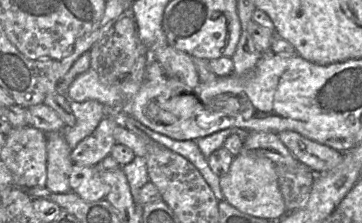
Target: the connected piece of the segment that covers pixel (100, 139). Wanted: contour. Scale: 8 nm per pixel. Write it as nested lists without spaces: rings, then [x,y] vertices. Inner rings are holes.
[[[104,116],[94,132],[71,150],[70,157],[73,165],[94,166],[110,155],[117,143],[114,130],[118,125],[115,117]]]

